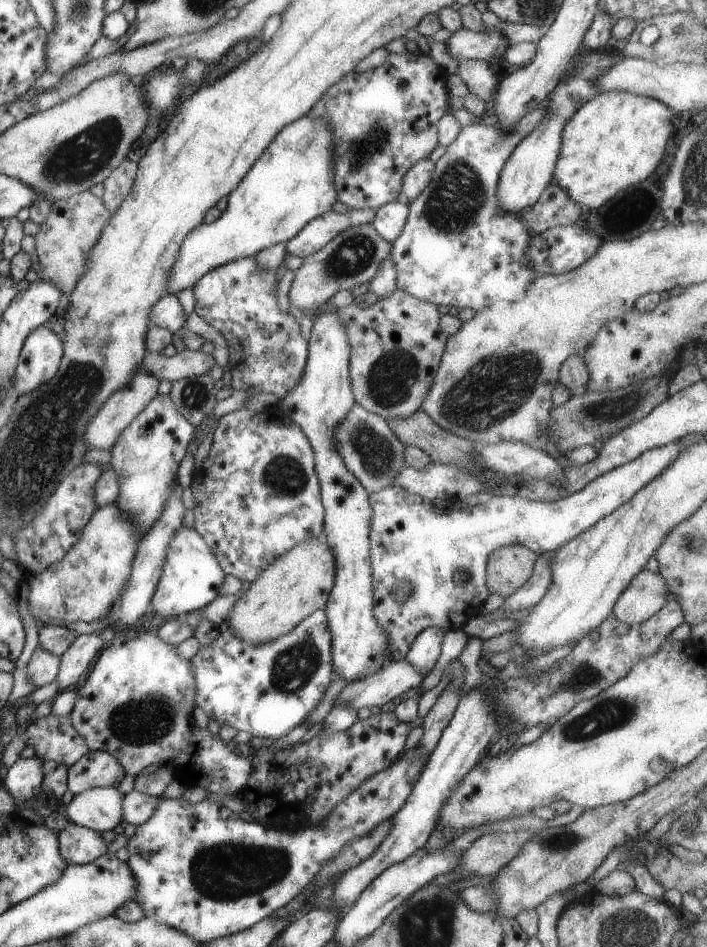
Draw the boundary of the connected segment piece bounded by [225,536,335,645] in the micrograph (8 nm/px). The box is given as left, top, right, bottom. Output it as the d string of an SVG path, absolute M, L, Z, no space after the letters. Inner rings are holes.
M322 536L297 543L269 563L239 595L225 622L246 643L262 645L295 628L314 610L323 608L334 579L334 556Z

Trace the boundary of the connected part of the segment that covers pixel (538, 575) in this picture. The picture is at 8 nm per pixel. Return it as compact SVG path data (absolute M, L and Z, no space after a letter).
M547 551L535 559L530 577L508 597L503 598L502 609L521 610L532 607L545 594L551 582L550 564L552 552Z

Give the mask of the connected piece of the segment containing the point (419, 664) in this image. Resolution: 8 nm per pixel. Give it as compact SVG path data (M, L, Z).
M439 627L424 628L411 643L407 654L404 656L409 665L421 671L424 676L432 670L442 643L444 630Z

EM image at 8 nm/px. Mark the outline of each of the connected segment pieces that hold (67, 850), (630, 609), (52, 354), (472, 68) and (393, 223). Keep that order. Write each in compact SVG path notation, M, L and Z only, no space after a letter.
M67 823L58 833L59 854L68 865L84 865L108 850L98 832Z
M643 568L616 598L612 613L626 625L643 622L667 602L668 593L667 583L659 573Z
M47 325L34 328L23 341L18 354L12 382L17 396L30 393L54 376L62 350L62 342Z
M457 59L457 75L467 86L467 95L474 96L484 103L496 91L497 80L487 61Z
M399 199L382 204L376 208L372 216L370 225L383 237L388 243L400 233L405 219L408 215L408 204Z

